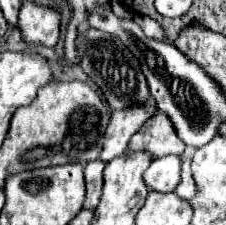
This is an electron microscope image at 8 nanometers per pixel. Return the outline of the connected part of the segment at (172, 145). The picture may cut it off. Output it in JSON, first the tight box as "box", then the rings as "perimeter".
{"box":[128,112,186,158],"perimeter":[[[156,112],[154,116],[150,116],[142,128],[134,134],[134,138],[130,140],[128,150],[146,150],[150,152],[154,158],[162,158],[168,154],[182,154],[186,148],[186,144],[180,140],[180,136],[176,134],[176,128],[172,124],[172,120],[164,114],[164,112]]]}

